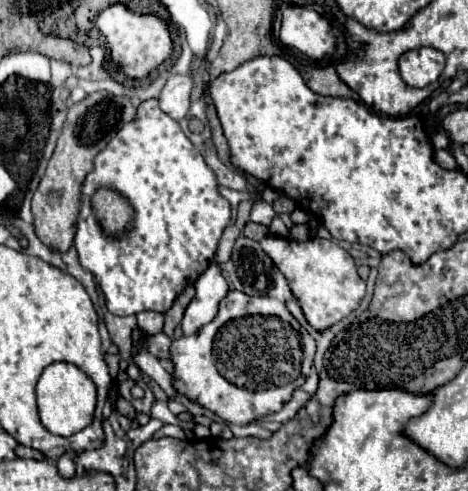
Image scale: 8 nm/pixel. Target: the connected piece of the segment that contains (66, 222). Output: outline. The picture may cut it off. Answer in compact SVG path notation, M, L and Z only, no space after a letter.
M108 92L90 94L88 98L84 98L82 102L74 104L68 110L56 150L48 162L46 176L42 178L32 198L34 228L42 244L60 254L64 254L74 244L76 218L80 208L80 188L86 174L92 170L92 160L112 138L114 130L118 130L122 122L130 122L132 118L134 118L132 102L124 96L112 96Z

